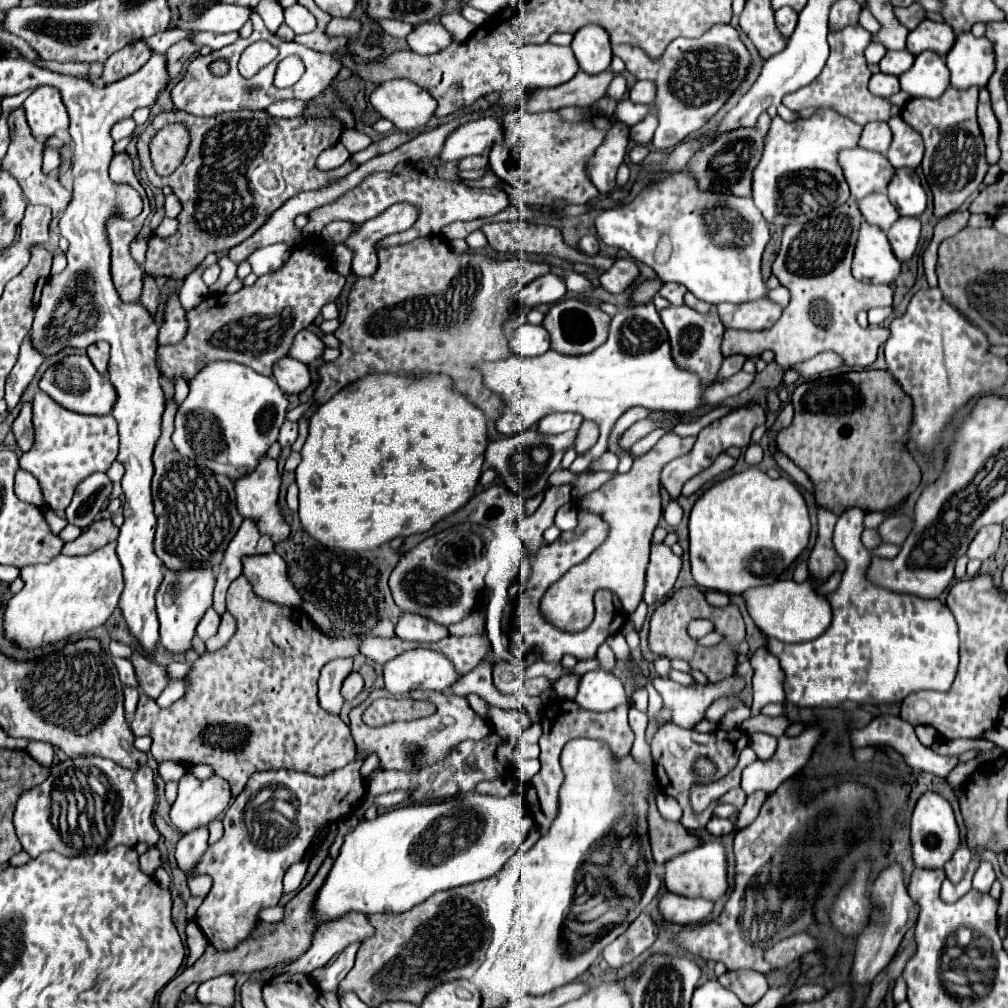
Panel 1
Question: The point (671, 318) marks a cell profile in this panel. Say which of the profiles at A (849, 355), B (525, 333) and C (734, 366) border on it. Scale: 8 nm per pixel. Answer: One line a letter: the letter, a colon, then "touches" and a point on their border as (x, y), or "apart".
A: touches (721, 344)
B: apart
C: touches (719, 368)

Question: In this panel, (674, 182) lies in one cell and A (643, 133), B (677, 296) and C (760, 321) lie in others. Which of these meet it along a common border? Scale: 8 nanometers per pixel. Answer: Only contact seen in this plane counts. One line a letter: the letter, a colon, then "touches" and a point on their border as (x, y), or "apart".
A: apart
B: touches (677, 283)
C: touches (741, 302)

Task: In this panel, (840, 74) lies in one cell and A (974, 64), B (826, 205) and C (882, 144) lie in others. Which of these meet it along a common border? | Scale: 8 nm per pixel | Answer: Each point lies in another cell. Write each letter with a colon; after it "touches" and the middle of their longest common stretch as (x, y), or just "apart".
A: apart
B: touches (841, 115)
C: touches (874, 121)

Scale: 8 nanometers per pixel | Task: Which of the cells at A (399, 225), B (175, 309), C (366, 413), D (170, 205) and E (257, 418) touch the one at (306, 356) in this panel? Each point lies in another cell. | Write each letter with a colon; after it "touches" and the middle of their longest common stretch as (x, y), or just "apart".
A: apart
B: apart
C: apart
D: apart
E: apart

